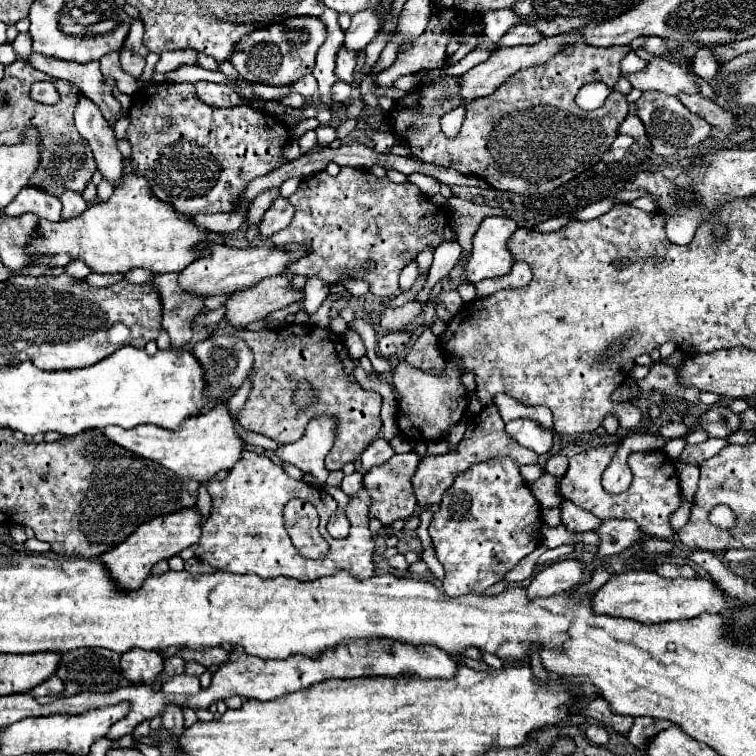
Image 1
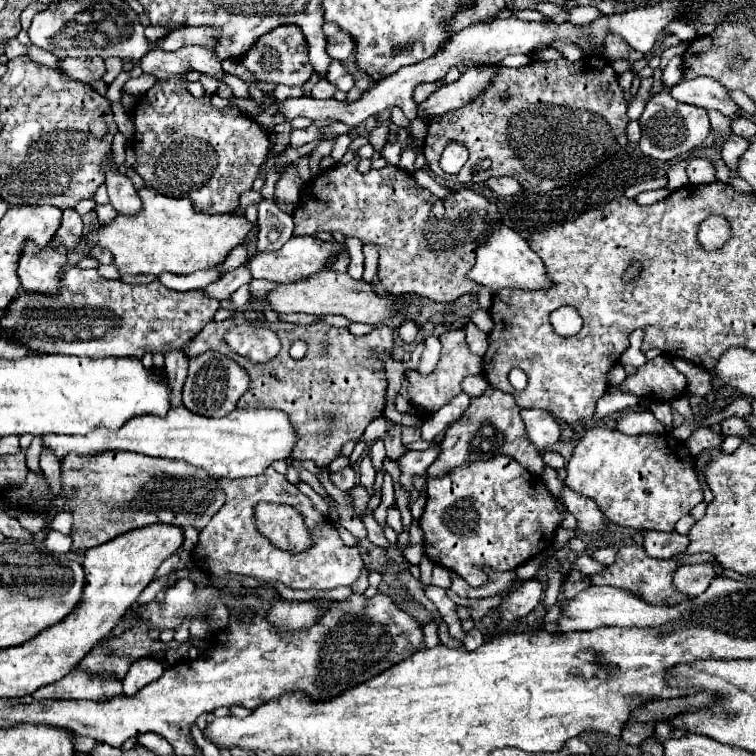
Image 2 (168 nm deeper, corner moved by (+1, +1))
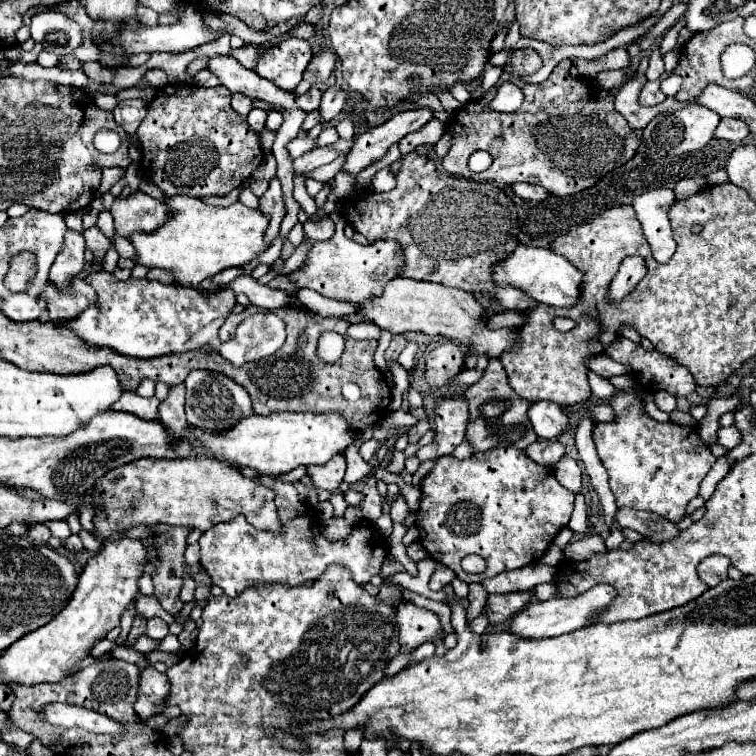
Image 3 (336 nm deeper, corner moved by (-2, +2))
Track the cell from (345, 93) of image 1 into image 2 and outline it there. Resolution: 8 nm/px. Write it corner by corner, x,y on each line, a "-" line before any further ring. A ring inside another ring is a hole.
322,78
322,80
318,80
316,86
312,88
312,96
314,96
314,98
332,98
336,90
338,90
338,88
336,88
332,82
328,82
326,78

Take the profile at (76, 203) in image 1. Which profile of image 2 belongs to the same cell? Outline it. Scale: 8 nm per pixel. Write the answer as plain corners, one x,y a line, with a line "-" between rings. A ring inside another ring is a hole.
66,208
64,210
64,218
62,218
62,224
58,228
58,232
54,234
54,246
64,246
68,250
74,250
82,238
82,218
80,214
74,210
74,208

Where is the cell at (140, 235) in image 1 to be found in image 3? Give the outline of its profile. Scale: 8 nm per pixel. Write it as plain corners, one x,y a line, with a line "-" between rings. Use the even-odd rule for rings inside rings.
181,195
173,199
169,197
165,203
173,209
169,221
165,221
157,233
133,233
131,243
141,265
173,271
179,285
197,289
203,279
213,277
227,267
245,267
269,247
265,241
269,217
265,217
259,209
249,209
239,201
229,207
211,207
199,199

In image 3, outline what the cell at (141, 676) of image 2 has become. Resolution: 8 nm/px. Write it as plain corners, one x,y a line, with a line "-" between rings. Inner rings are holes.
155,667
141,669
141,683
139,683
139,699
135,703
135,711
141,719
151,719
157,715
157,707
165,703
169,697
169,679
165,673
159,673

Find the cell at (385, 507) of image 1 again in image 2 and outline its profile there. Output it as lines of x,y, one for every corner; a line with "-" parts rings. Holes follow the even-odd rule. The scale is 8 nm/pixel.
432,446
424,452
408,450
408,452
404,452
404,456
400,460
396,460
396,466
400,470
400,486
402,486
404,492
412,494
412,490
414,490
412,480
416,476
426,474
426,468
434,462
436,456
438,456
438,446

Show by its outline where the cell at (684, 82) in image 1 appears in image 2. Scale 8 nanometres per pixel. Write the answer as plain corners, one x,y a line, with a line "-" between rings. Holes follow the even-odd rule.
682,78
670,88
670,96
678,102
700,106
706,110
718,110
724,116
732,116
738,106
728,98
728,90
712,78

